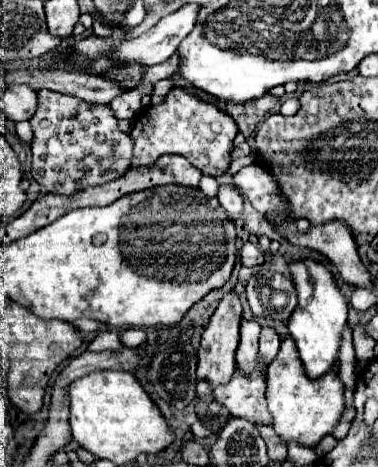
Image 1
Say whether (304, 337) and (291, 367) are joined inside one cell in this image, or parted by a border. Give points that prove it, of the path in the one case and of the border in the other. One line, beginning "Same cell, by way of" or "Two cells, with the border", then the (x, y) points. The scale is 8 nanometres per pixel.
Two cells, with the border (287, 334), (291, 335), (295, 339), (296, 349), (298, 349), (299, 351), (300, 361), (303, 361), (304, 371), (308, 374), (309, 378), (316, 380)

